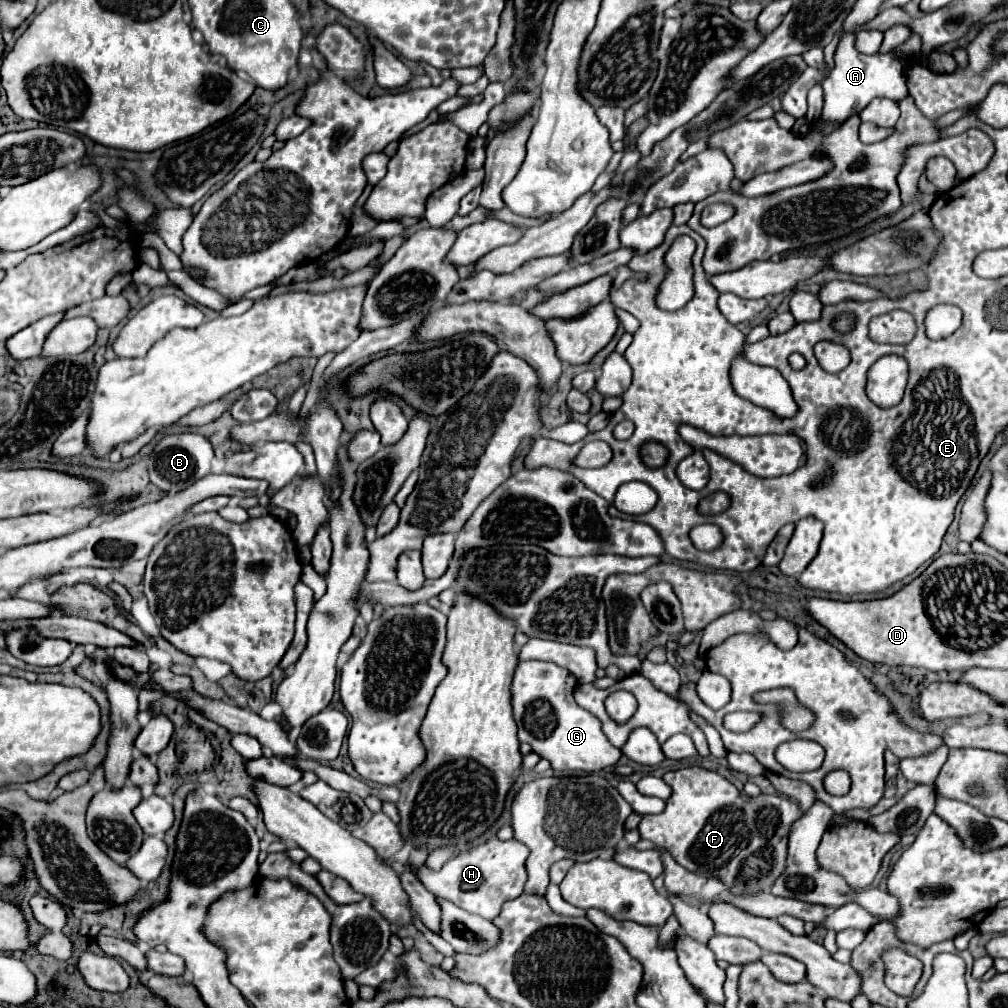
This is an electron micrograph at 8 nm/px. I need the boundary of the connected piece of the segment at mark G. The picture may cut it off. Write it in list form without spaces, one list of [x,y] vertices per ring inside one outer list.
[[[528,660],[520,662],[512,684],[512,708],[518,724],[518,740],[528,742],[536,754],[550,760],[554,770],[584,770],[598,772],[606,766],[614,766],[622,750],[612,746],[600,730],[600,720],[588,710],[580,708],[574,700],[576,678],[566,668],[558,668],[554,662]]]

